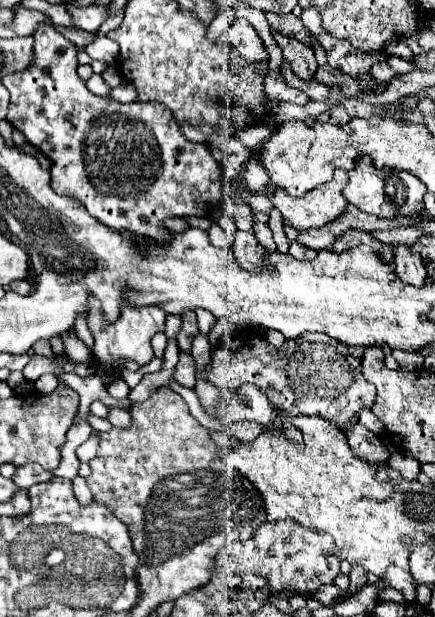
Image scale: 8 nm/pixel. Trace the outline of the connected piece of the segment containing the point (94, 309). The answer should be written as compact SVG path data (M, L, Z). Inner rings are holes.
M89 302L89 330L95 338L93 344L93 360L97 368L103 370L121 370L121 362L123 360L133 360L137 364L147 364L153 360L153 348L151 348L151 338L157 332L165 330L165 310L161 310L161 306L121 306L121 314L117 318L117 322L105 322L105 318L101 318L101 308L95 302Z

